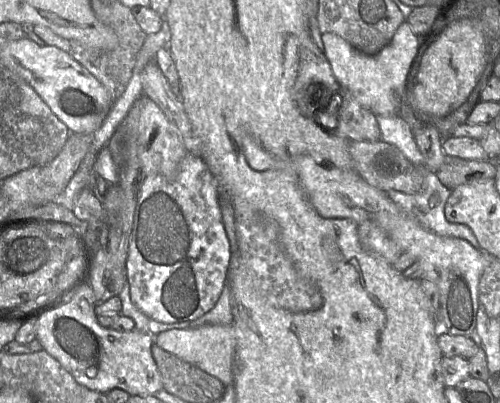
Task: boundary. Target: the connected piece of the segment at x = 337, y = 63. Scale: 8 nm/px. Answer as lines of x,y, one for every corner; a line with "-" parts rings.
405,20
396,30
390,43
375,55
366,55
335,33
322,33
324,53
335,78
362,106
375,115
396,116
403,86
418,54
423,37
419,37

